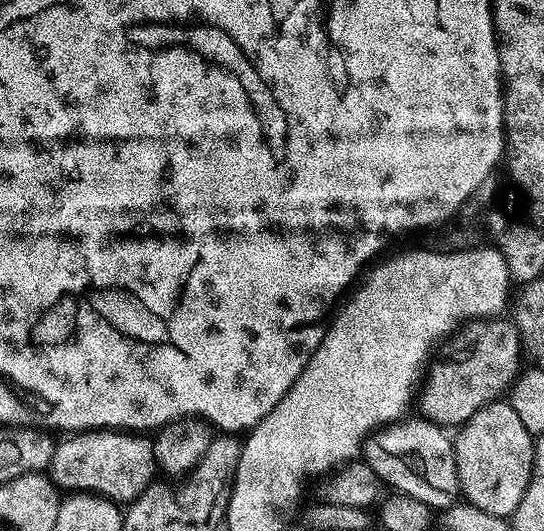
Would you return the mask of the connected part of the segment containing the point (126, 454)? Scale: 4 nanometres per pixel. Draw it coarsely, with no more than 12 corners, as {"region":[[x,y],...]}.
{"region":[[81,431],[47,470],[58,490],[128,503],[154,484],[153,443]]}

